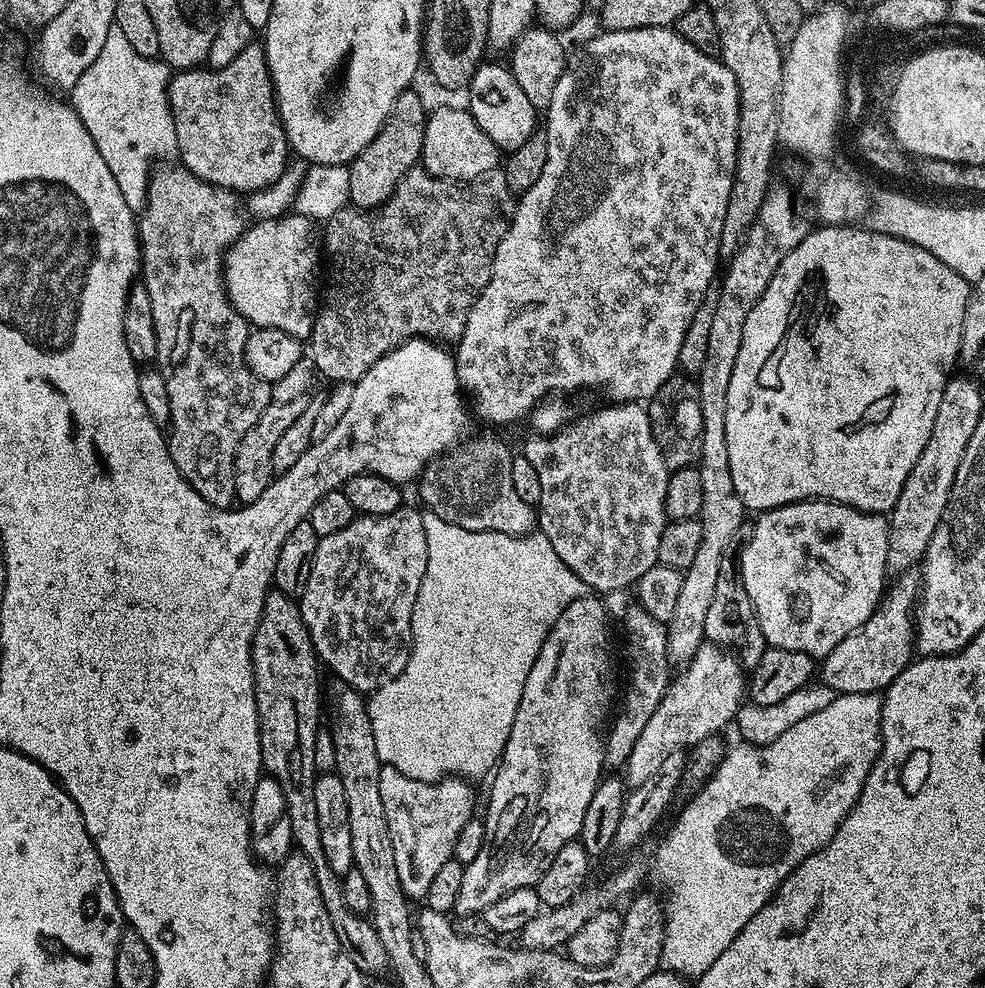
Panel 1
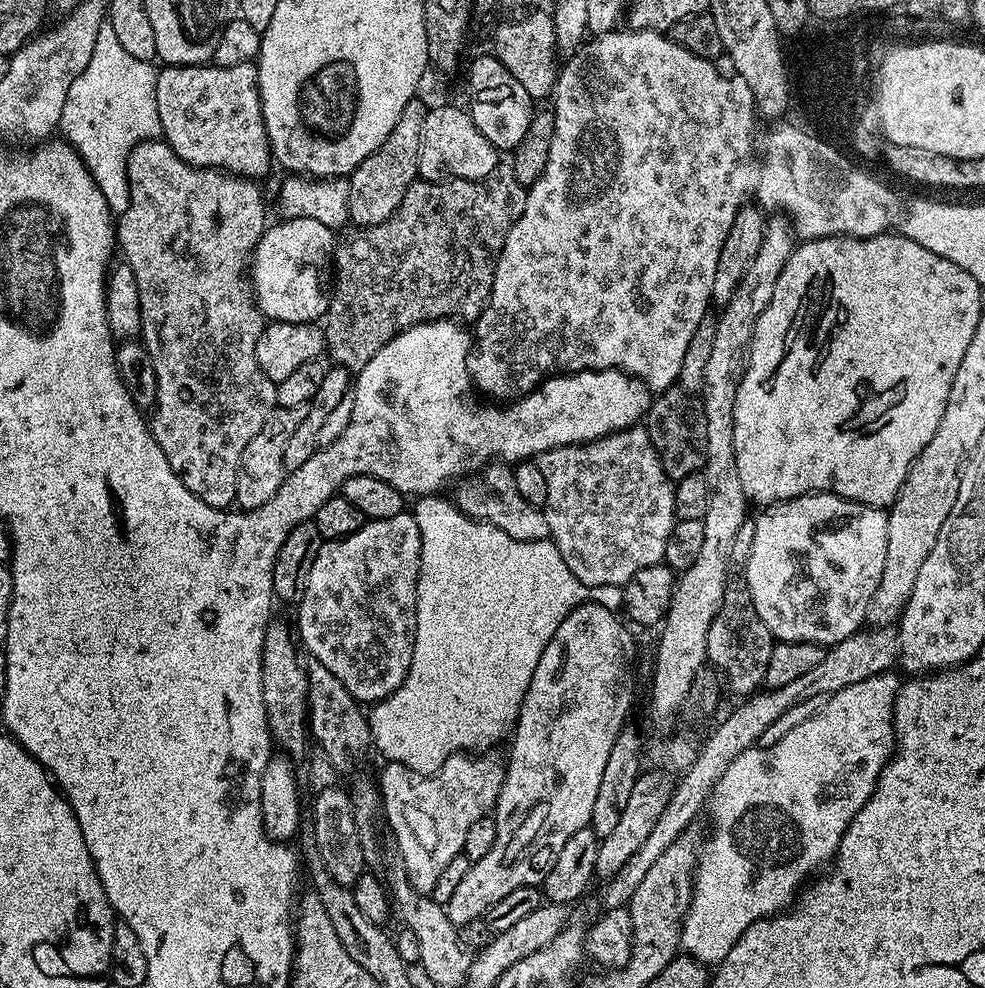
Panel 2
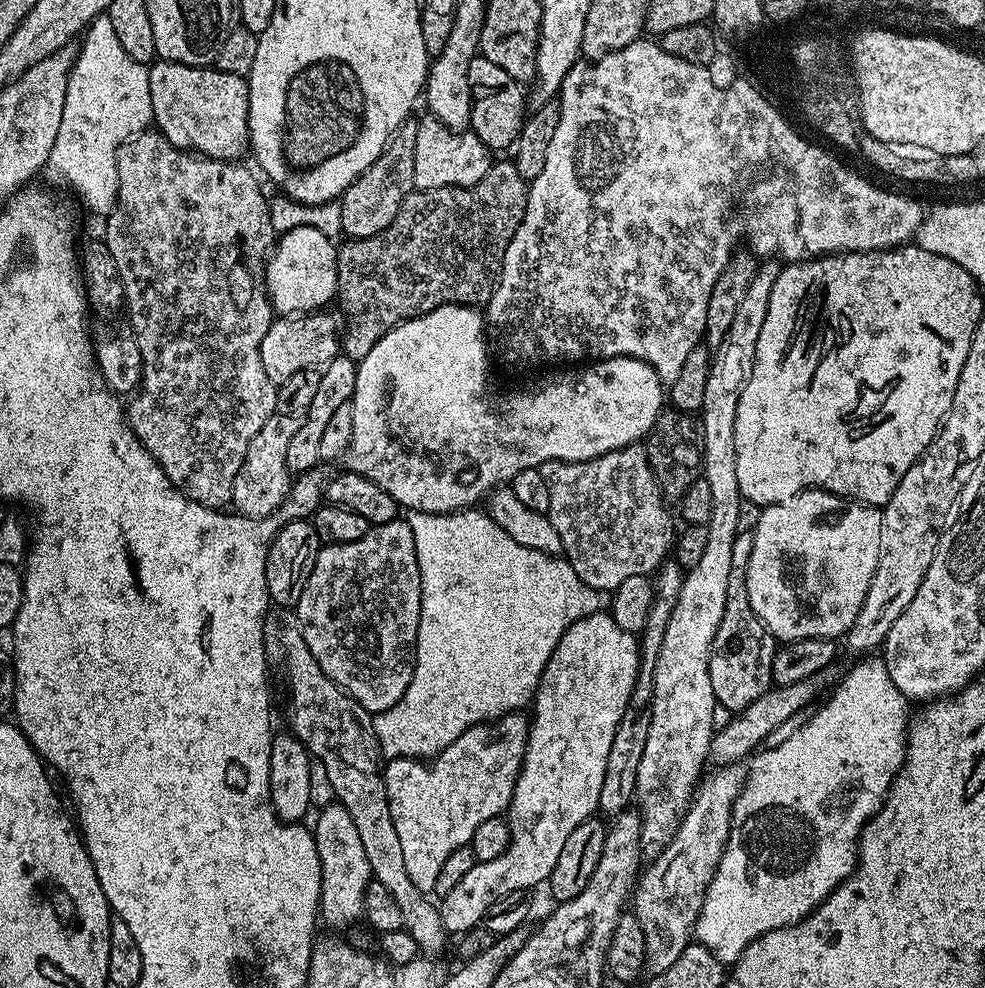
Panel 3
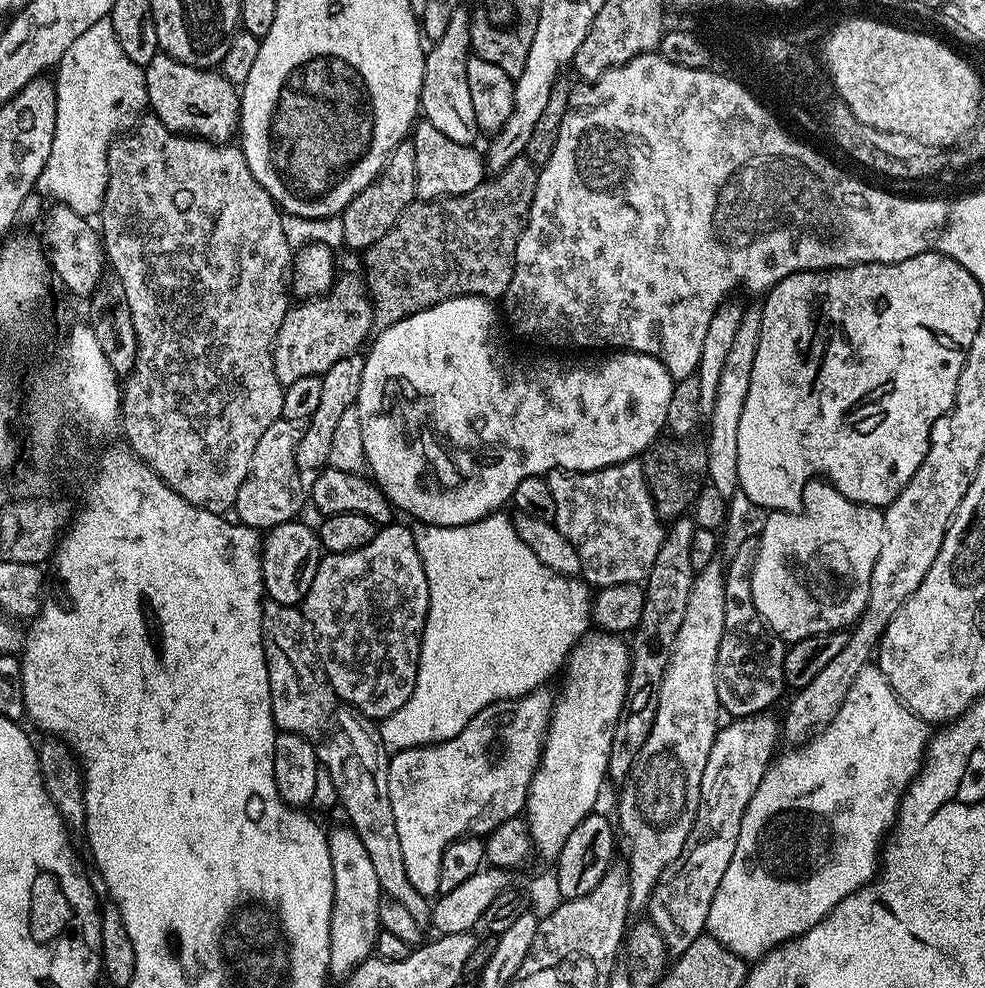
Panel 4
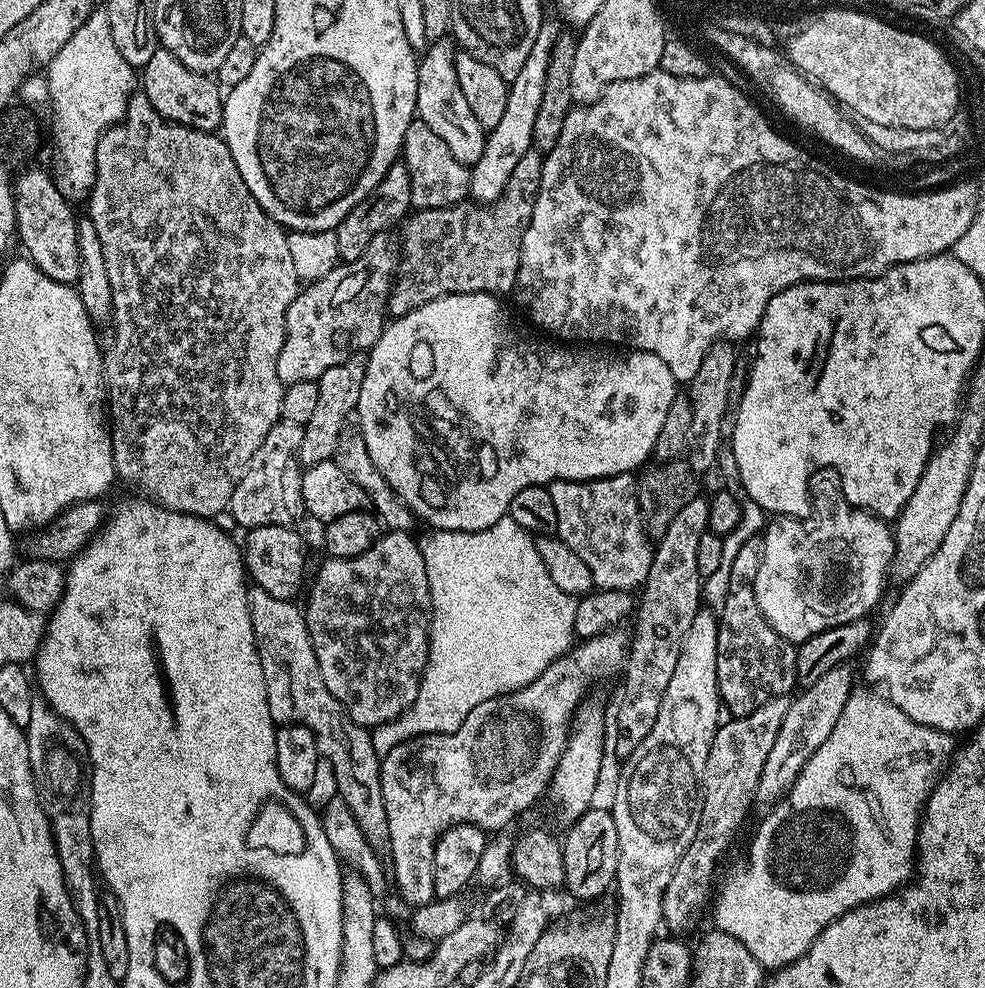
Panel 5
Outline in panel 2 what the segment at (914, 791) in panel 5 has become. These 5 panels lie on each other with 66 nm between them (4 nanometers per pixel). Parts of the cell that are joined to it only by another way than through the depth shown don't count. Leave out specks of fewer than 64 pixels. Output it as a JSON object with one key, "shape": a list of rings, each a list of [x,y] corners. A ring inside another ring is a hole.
{"shape":[[[889,670],[831,693],[817,712],[782,733],[769,748],[750,747],[726,766],[710,797],[712,844],[699,853],[692,901],[680,931],[680,948],[688,951],[685,953],[691,959],[705,966],[719,964],[755,920],[785,911],[809,879],[807,876],[835,857],[842,834],[846,834],[858,810],[866,806],[882,770],[894,755],[892,707],[902,683],[894,673]]]}

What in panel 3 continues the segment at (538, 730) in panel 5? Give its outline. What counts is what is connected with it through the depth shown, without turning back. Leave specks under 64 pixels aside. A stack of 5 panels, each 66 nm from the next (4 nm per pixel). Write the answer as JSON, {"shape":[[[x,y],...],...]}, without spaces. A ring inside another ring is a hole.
{"shape":[[[523,711],[508,712],[496,720],[468,728],[453,744],[446,746],[446,750],[427,762],[401,758],[388,760],[383,765],[390,818],[394,818],[394,830],[398,830],[398,834],[404,834],[404,838],[398,839],[402,841],[406,874],[410,874],[410,882],[414,882],[418,890],[431,893],[438,882],[438,870],[442,870],[442,862],[446,862],[446,858],[450,858],[454,850],[469,847],[474,838],[474,830],[478,830],[478,826],[482,826],[486,818],[507,813],[524,761],[529,723],[529,717]]]}

